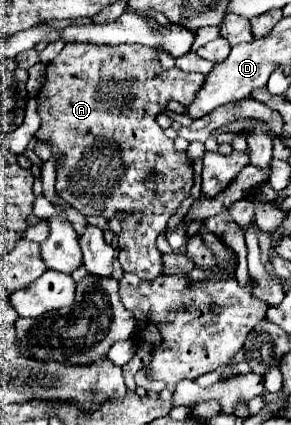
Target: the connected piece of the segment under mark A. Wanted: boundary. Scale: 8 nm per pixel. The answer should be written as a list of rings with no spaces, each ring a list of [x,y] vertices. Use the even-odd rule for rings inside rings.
[[[67,43],[63,47],[63,51],[47,65],[47,77],[45,77],[45,83],[41,87],[41,91],[37,93],[37,111],[39,111],[39,117],[41,117],[41,127],[39,131],[35,133],[37,139],[47,139],[51,143],[51,149],[53,149],[53,155],[57,157],[57,183],[55,183],[55,189],[59,193],[61,199],[65,199],[71,207],[75,207],[79,213],[83,215],[101,215],[101,217],[111,217],[111,213],[115,211],[127,211],[127,213],[133,213],[133,217],[129,217],[129,221],[125,221],[125,225],[121,225],[121,233],[119,233],[119,261],[121,261],[121,267],[125,273],[133,273],[141,279],[155,279],[163,273],[163,259],[161,259],[161,253],[155,245],[155,239],[161,231],[165,231],[171,215],[181,207],[181,203],[187,199],[189,191],[191,191],[191,185],[193,185],[193,167],[187,163],[185,159],[185,153],[179,153],[175,151],[173,147],[173,139],[165,137],[163,135],[163,129],[157,125],[155,117],[157,113],[161,113],[161,109],[167,105],[167,101],[175,99],[179,101],[181,105],[189,105],[189,101],[193,101],[193,93],[197,93],[197,89],[201,87],[201,83],[205,81],[205,75],[201,73],[185,73],[177,67],[173,69],[163,69],[155,51],[147,45],[107,45],[107,51],[103,45],[85,45],[85,43]],[[149,171],[155,171],[159,177],[157,181],[147,181],[147,173]]]

